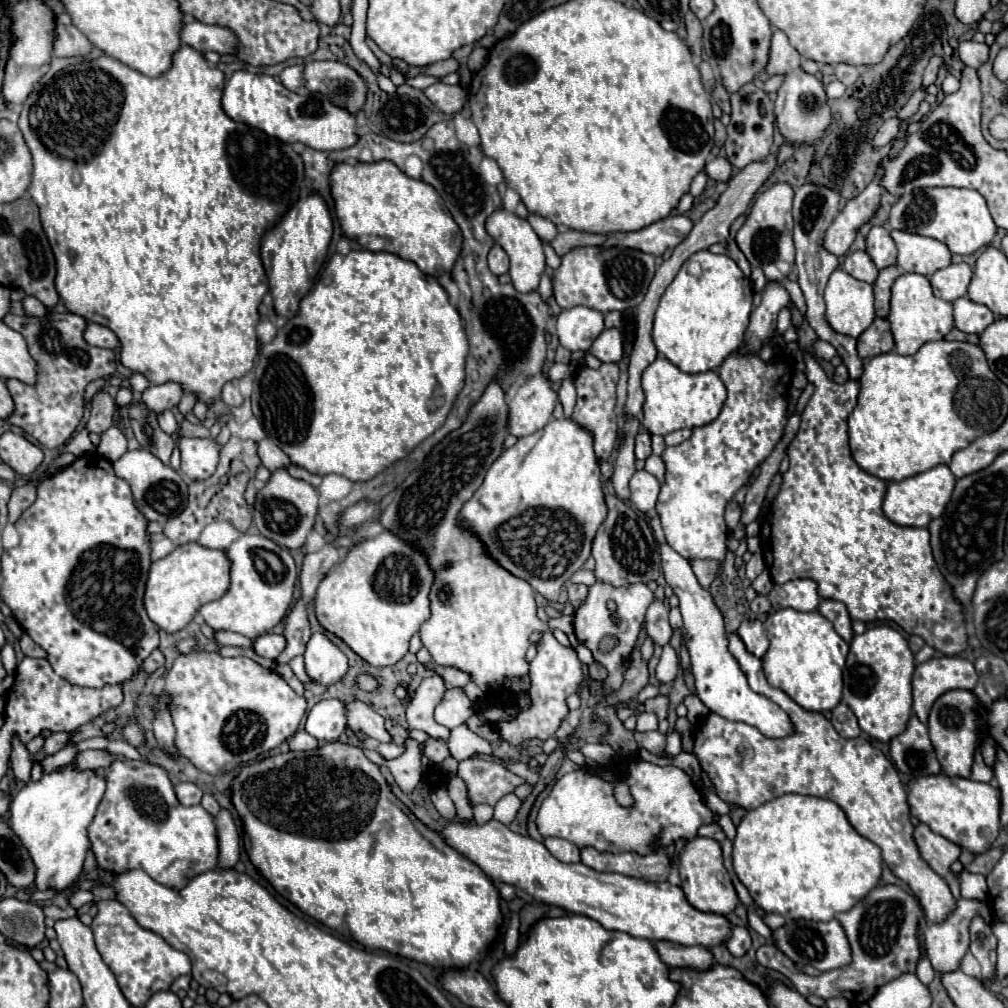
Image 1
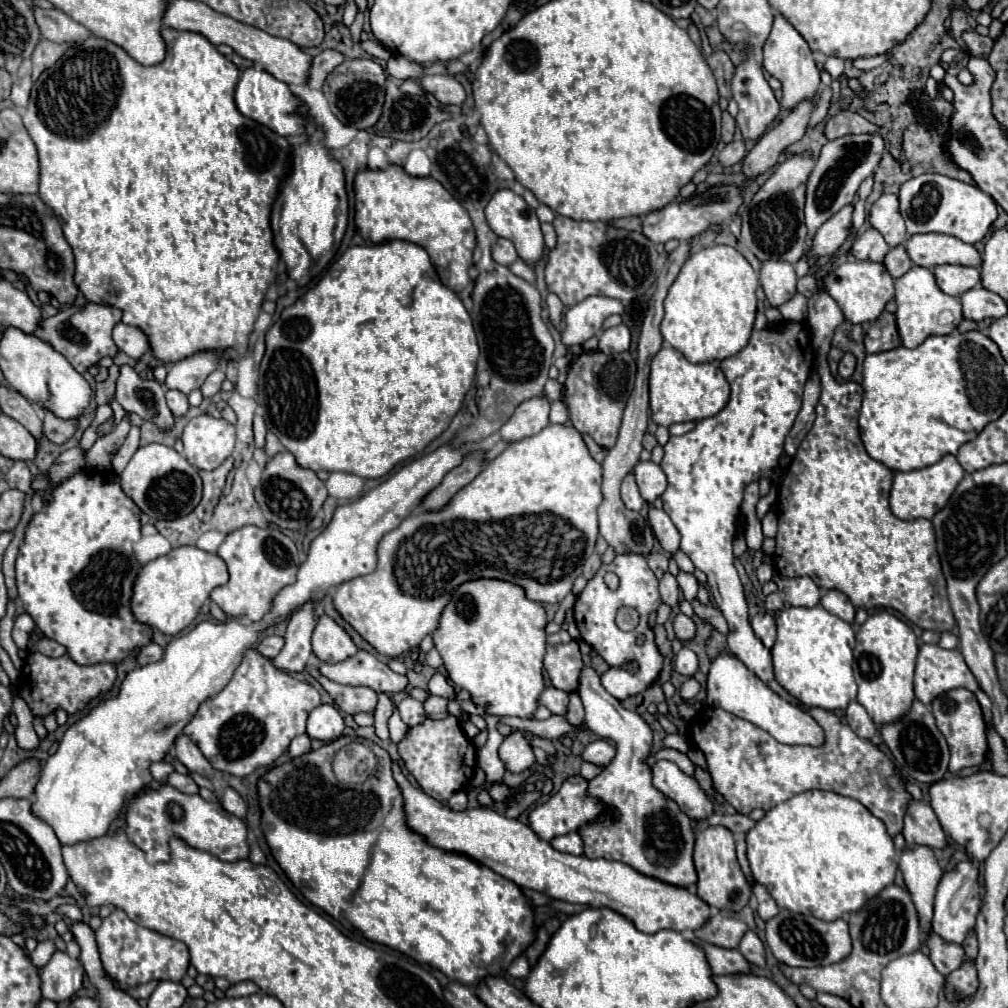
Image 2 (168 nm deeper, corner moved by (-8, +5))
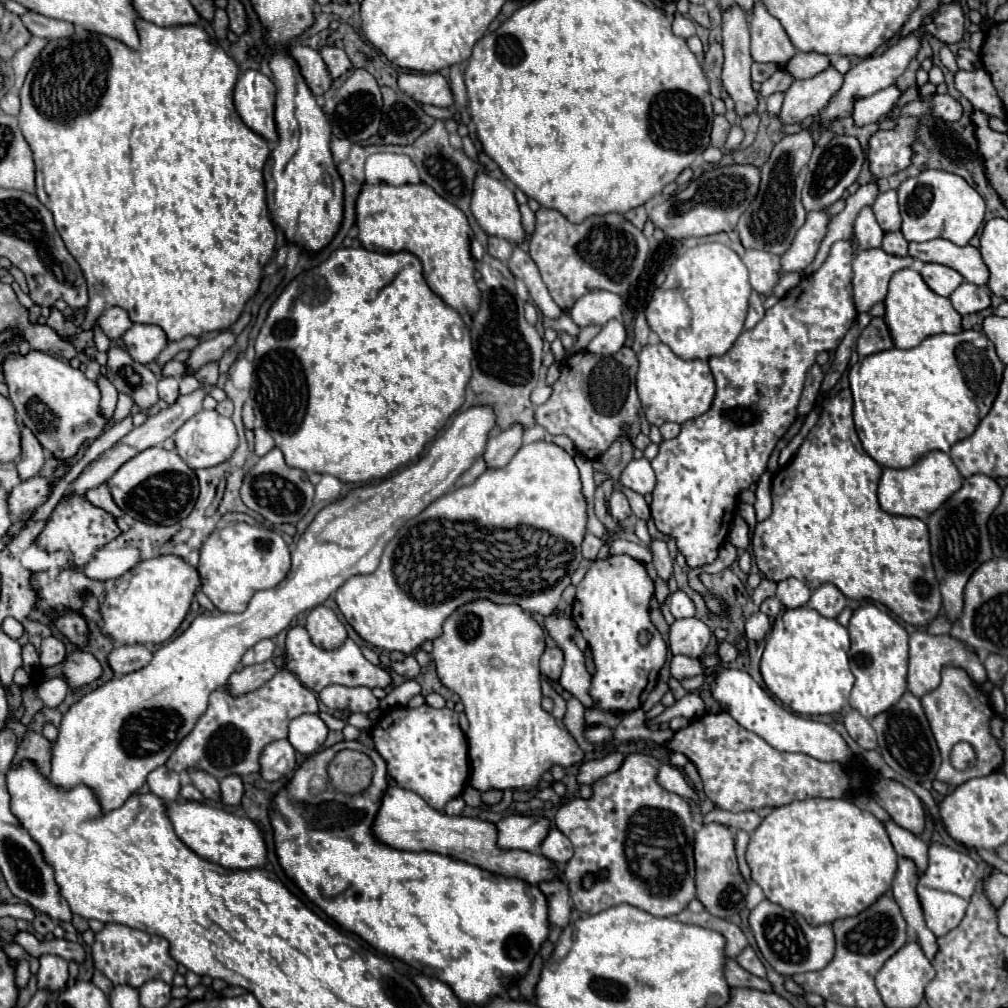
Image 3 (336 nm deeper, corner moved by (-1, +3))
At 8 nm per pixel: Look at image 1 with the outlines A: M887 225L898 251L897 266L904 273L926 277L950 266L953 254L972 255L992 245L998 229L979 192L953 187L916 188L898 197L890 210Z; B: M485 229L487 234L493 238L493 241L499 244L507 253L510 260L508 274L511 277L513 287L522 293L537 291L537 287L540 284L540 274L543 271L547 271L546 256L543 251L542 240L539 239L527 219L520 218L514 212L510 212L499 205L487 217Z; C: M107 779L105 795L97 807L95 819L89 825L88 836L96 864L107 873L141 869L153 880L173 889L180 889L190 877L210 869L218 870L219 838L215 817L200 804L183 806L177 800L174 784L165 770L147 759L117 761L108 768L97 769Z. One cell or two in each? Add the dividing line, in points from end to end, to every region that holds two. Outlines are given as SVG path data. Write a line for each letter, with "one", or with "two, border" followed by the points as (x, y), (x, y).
A: two, border (891, 230), (901, 229), (934, 237), (942, 241), (952, 254)
B: one
C: one

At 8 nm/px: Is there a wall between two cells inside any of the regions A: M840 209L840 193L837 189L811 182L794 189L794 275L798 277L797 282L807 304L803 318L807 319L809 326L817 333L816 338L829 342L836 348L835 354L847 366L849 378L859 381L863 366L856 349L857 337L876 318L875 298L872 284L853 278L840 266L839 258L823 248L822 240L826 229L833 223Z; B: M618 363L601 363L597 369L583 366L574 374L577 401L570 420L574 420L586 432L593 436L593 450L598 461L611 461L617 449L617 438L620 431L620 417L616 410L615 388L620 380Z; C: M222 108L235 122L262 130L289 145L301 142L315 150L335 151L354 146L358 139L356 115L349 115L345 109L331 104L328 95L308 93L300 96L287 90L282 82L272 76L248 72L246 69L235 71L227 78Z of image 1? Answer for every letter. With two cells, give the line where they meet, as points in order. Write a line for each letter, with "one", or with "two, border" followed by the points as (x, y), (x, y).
A: two, border (840, 266), (826, 281), (823, 291), (824, 314), (834, 329), (856, 339)
B: one
C: one

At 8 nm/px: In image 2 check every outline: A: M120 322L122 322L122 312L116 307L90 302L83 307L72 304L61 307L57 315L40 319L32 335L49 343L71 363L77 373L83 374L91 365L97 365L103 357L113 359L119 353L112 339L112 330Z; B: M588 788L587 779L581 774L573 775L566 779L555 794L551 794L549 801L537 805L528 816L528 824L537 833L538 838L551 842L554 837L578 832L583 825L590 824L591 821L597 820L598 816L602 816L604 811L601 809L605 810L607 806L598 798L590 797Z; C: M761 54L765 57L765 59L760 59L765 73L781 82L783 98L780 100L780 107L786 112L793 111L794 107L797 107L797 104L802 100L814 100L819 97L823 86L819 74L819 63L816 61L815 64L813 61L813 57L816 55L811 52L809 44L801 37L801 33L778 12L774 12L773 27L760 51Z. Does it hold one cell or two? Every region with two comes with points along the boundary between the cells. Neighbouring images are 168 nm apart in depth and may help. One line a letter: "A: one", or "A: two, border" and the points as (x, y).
A: one
B: one
C: one

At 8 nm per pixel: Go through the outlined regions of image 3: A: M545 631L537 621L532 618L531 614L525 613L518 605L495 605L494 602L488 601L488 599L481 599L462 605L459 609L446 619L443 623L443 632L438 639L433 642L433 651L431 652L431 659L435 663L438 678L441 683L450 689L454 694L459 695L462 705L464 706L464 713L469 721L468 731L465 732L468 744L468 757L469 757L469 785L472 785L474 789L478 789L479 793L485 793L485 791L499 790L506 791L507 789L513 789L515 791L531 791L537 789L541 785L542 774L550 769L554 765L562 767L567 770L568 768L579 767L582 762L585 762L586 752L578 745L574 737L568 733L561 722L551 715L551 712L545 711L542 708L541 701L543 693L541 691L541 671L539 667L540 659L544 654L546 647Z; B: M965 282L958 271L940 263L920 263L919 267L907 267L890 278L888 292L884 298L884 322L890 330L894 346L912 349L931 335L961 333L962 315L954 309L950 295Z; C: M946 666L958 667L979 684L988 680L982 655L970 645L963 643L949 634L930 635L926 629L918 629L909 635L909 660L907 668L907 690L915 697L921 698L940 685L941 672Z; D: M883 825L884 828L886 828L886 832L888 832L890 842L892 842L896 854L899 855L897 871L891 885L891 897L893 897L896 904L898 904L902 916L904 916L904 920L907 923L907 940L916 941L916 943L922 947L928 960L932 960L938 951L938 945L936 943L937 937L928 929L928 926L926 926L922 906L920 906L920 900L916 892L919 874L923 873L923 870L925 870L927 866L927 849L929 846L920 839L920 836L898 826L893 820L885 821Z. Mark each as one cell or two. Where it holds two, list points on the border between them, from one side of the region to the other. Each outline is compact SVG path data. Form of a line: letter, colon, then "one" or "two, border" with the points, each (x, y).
A: one
B: two, border (918, 268), (921, 278), (935, 292), (948, 298)
C: one
D: two, border (899, 856), (911, 858), (915, 862), (918, 874)

